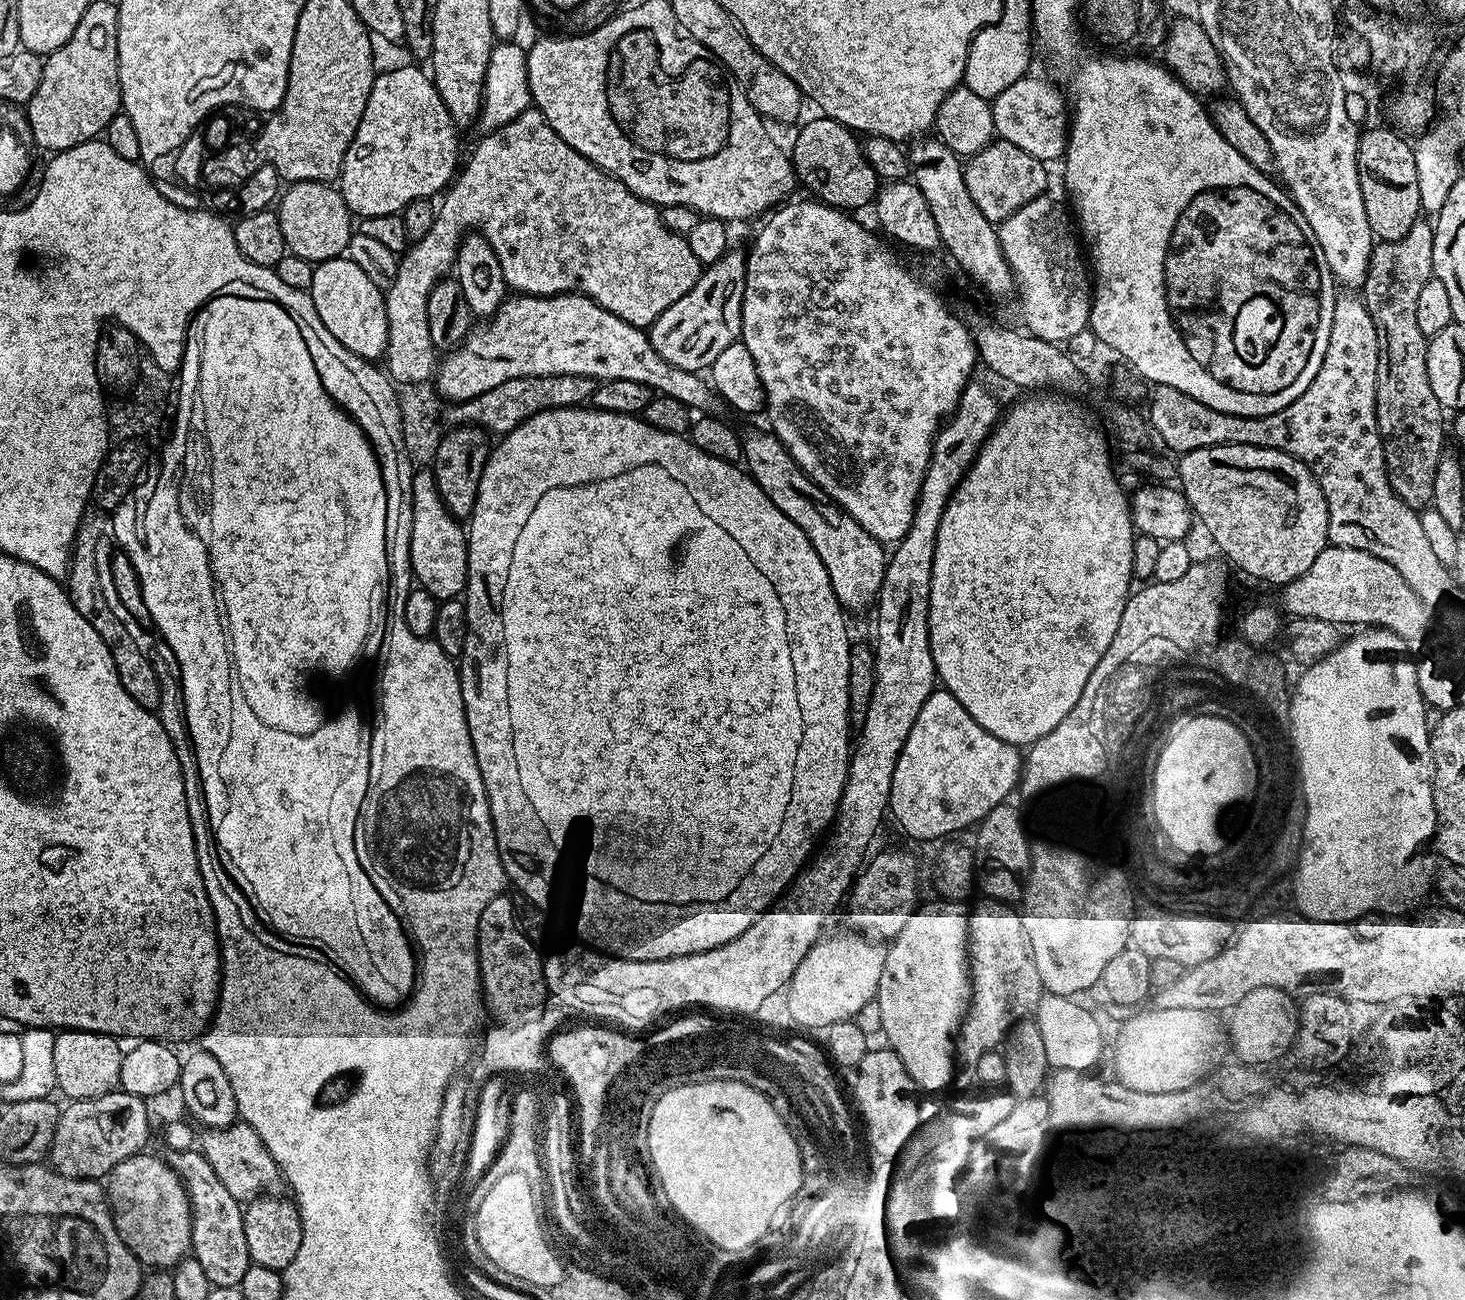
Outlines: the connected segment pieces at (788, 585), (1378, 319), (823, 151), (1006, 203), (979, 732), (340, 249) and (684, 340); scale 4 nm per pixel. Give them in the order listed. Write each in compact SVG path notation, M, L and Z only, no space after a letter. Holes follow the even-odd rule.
M591 406L555 408L526 418L526 422L522 422L514 431L501 435L499 440L500 445L497 448L495 445L489 451L488 461L482 470L482 482L478 482L478 498L466 524L468 587L464 609L468 619L468 633L464 655L459 657L458 667L466 722L478 758L478 766L484 769L484 785L490 802L492 825L505 877L510 881L511 887L513 884L524 895L523 899L527 903L534 904L537 908L548 910L551 909L551 904L556 908L568 908L577 934L584 939L581 941L592 946L603 946L610 950L613 956L622 956L630 960L665 960L671 956L714 950L738 938L742 930L749 928L767 908L771 908L784 895L793 878L808 863L810 853L817 847L816 839L820 835L823 837L831 829L840 807L840 799L848 777L848 761L854 747L850 736L848 740L850 639L848 640L848 628L844 625L846 616L840 603L836 601L830 578L826 574L826 566L822 566L822 558L818 558L806 534L802 534L802 530L798 530L798 526L794 526L794 522L790 522L790 518L786 518L786 514L782 514L782 510L778 510L778 506L774 506L774 502L766 498L764 491L756 485L756 481L743 467L728 464L722 458L714 458L698 450L698 446L694 446L691 439L658 430L640 416L603 412ZM516 728L532 728L538 734L536 750L532 750L530 762L518 761L517 755L512 751L512 734Z
M1416 220L1402 238L1377 243L1362 285L1362 299L1378 338L1376 429L1384 443L1388 485L1406 506L1417 510L1427 509L1432 503L1435 470L1446 448L1446 412L1430 390L1430 374L1426 374L1428 340L1418 330L1418 294L1433 276L1433 225L1426 221Z
M817 115L817 120L812 120L796 136L796 141L790 147L790 159L796 170L796 179L801 185L809 188L811 195L820 203L830 208L841 210L853 210L852 208L864 208L873 203L876 193L881 187L882 180L876 175L872 164L864 157L864 150L857 133L845 124L839 124L837 120L831 120L828 116Z
M996 138L987 144L978 154L967 157L963 165L966 190L970 190L970 198L974 198L974 206L986 214L991 224L999 226L1003 220L1010 218L1026 202L1045 195L1048 189L1048 172L1045 161L1034 158L1034 154L1026 154L1026 150L1018 150L1014 142Z
M933 690L930 698L926 698L922 710L918 710L918 718L910 730L910 738L906 738L906 742L902 746L902 754L898 754L898 762L894 766L890 802L888 803L890 816L896 819L897 826L912 840L941 839L940 841L943 841L948 838L943 838L943 836L948 836L951 832L960 832L963 828L970 827L969 829L971 829L973 826L979 825L980 821L986 818L986 814L990 814L990 810L994 810L994 806L1005 803L1011 797L1008 795L1017 791L1020 783L1021 767L1022 752L1017 745L1007 744L1002 738L998 738L994 734L987 732L982 726L978 726L978 722L974 722L974 718L970 718L970 714L964 709L962 702L958 702L958 698L954 698L954 694L950 694L947 690Z
M319 180L289 183L279 197L276 217L282 226L285 249L291 255L319 262L343 257L348 251L354 231L354 214L346 206L339 187L331 183Z
M743 251L725 252L718 262L701 271L690 294L682 294L674 306L662 310L659 318L647 329L647 334L654 350L665 362L675 368L703 373L711 369L714 358L718 358L722 350L740 340L747 265Z

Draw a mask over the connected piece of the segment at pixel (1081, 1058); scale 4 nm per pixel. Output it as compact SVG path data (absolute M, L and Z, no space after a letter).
M1045 995L1034 1019L1042 1030L1046 1042L1046 1058L1053 1069L1065 1068L1079 1072L1092 1072L1095 1064L1104 1056L1104 1028L1100 1020L1088 1008L1071 996Z

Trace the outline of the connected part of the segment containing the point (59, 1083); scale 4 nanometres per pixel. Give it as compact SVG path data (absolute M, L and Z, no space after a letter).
M69 1028L56 1032L54 1042L54 1074L56 1088L68 1095L69 1101L93 1100L120 1088L122 1058L125 1049L115 1036Z

